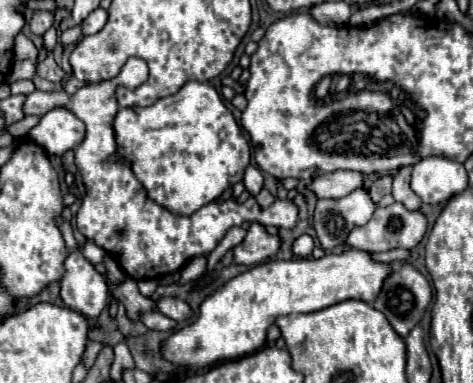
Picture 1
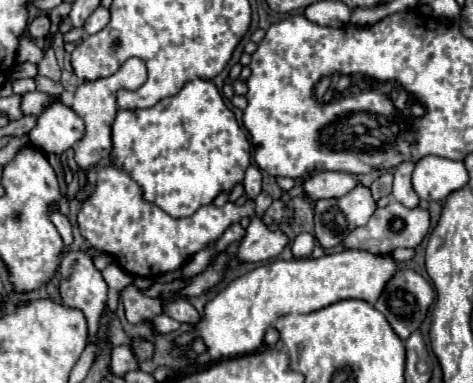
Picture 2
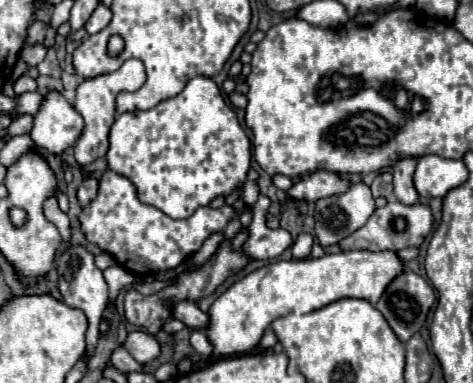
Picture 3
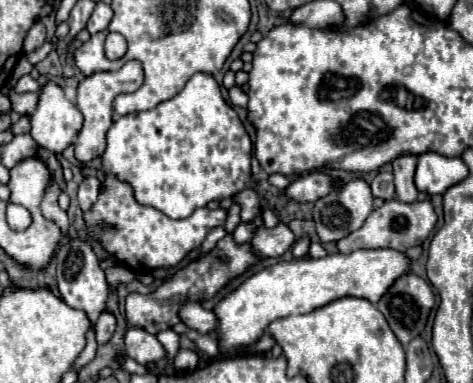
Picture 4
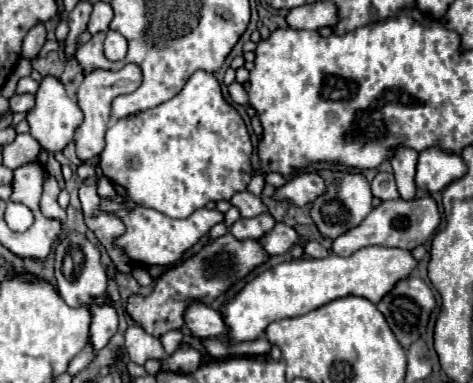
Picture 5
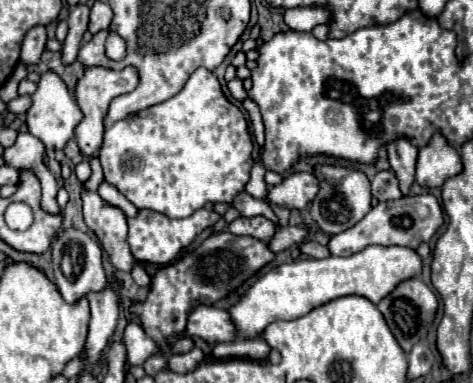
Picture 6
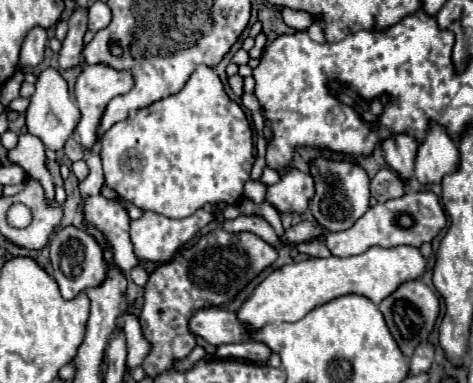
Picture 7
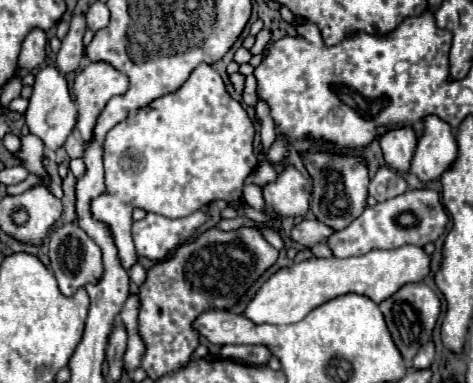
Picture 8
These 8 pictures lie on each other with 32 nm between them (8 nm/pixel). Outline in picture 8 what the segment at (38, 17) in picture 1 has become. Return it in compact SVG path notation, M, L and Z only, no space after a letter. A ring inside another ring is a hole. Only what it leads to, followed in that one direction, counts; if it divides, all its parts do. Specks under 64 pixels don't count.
M34 28L22 42L22 50L18 56L18 66L34 70L44 62L44 48L46 48L46 32Z

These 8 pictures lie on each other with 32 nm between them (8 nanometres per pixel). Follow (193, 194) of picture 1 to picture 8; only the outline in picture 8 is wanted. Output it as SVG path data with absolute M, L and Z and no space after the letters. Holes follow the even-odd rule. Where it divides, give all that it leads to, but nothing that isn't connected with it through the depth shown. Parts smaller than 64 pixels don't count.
M200 64L180 90L154 100L146 108L136 110L108 132L108 136L104 138L106 192L90 202L90 214L98 222L106 222L114 238L120 264L122 268L130 270L138 260L134 244L130 240L132 208L156 212L166 218L184 218L216 200L240 200L244 180L252 172L254 164L256 154L252 120L248 118L240 102L230 98L220 74L210 64Z

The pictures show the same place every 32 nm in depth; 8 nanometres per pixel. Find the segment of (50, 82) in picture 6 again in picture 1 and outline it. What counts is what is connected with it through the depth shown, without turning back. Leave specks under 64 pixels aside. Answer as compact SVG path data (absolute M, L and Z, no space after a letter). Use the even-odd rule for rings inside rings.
M54 108L42 116L28 136L32 136L36 144L44 144L48 154L62 156L84 140L84 124L70 110Z

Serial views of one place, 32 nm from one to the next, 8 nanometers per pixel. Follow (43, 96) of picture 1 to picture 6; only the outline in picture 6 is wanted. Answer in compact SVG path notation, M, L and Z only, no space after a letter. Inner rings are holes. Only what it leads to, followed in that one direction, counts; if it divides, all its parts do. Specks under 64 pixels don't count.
M16 96L14 100L8 102L8 108L14 114L22 114L22 112L26 112L30 108L30 104L32 104L32 98L30 96Z

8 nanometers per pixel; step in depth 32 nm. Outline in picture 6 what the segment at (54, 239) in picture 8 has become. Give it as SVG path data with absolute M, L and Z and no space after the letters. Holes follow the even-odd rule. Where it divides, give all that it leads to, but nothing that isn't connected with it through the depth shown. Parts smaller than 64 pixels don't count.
M74 228L64 230L56 236L52 242L52 264L54 264L54 276L56 286L62 294L62 298L70 304L76 304L78 300L86 298L90 292L100 292L106 288L108 278L102 266L102 250L96 240L92 240L88 234L78 232Z

